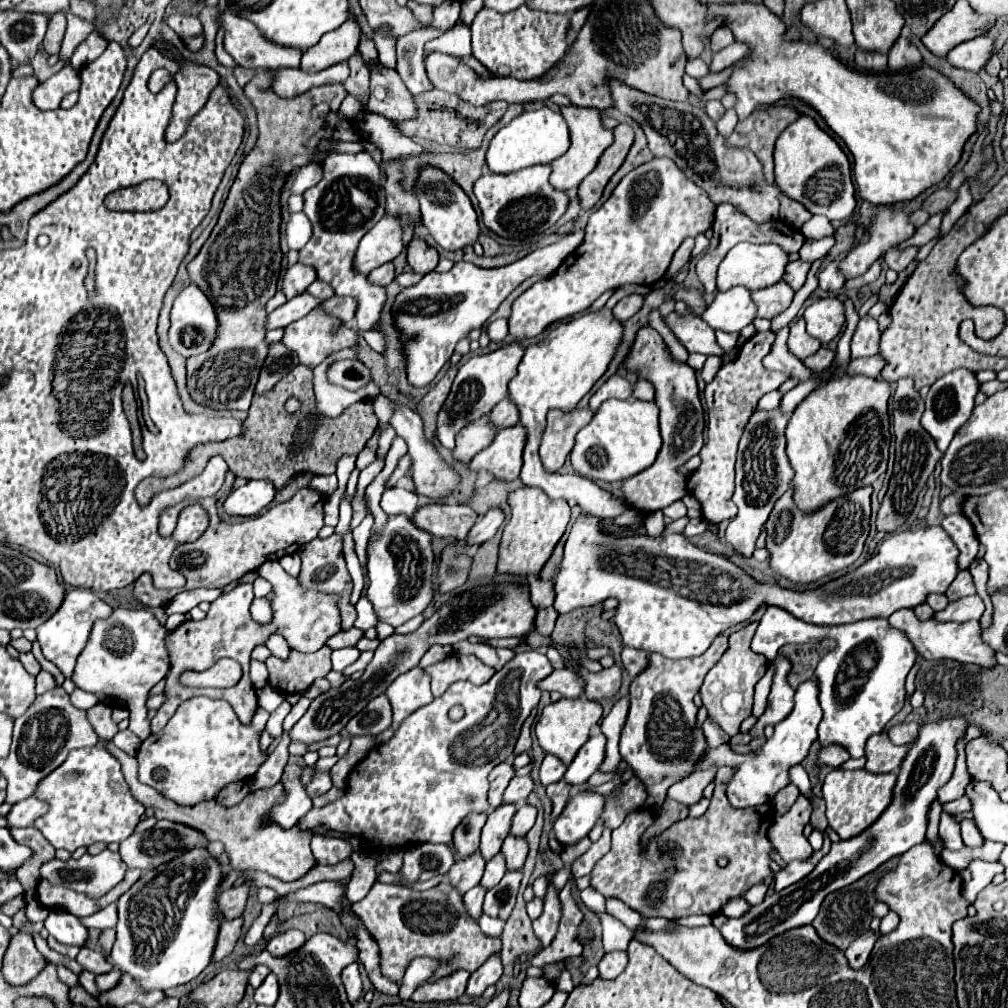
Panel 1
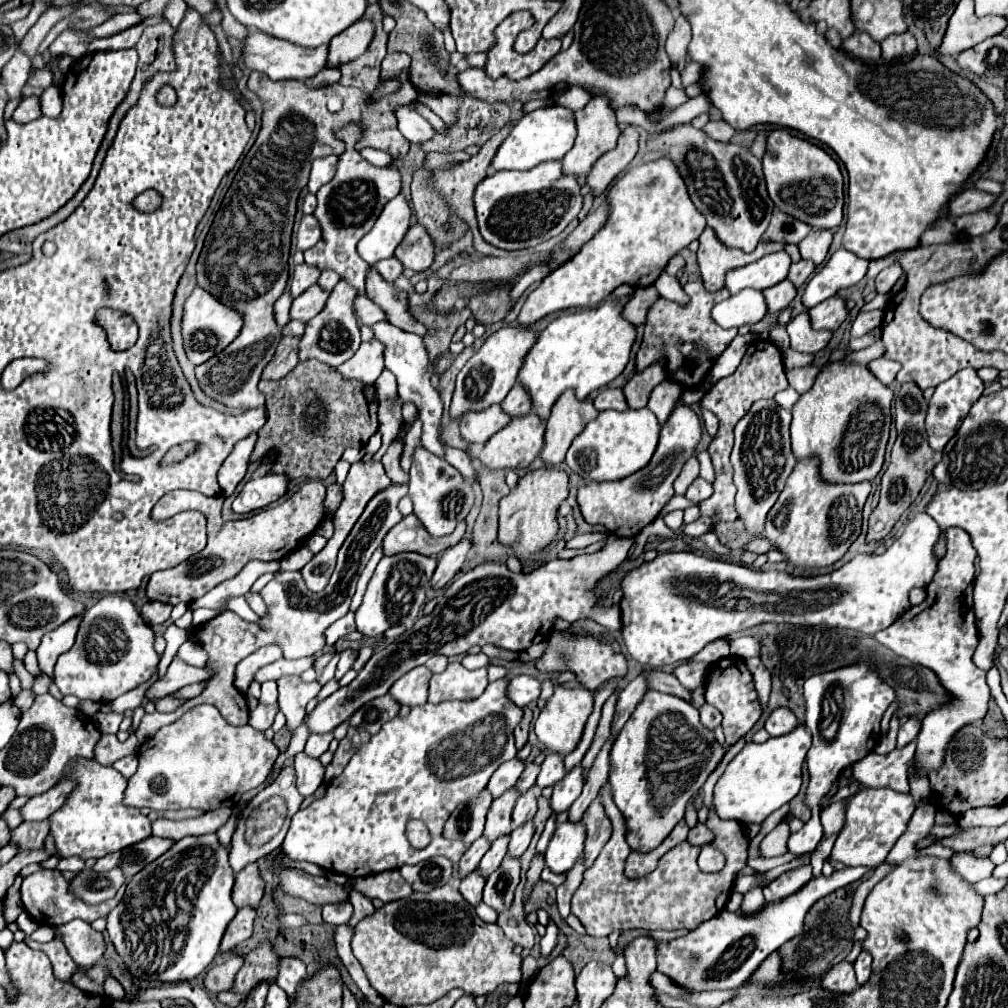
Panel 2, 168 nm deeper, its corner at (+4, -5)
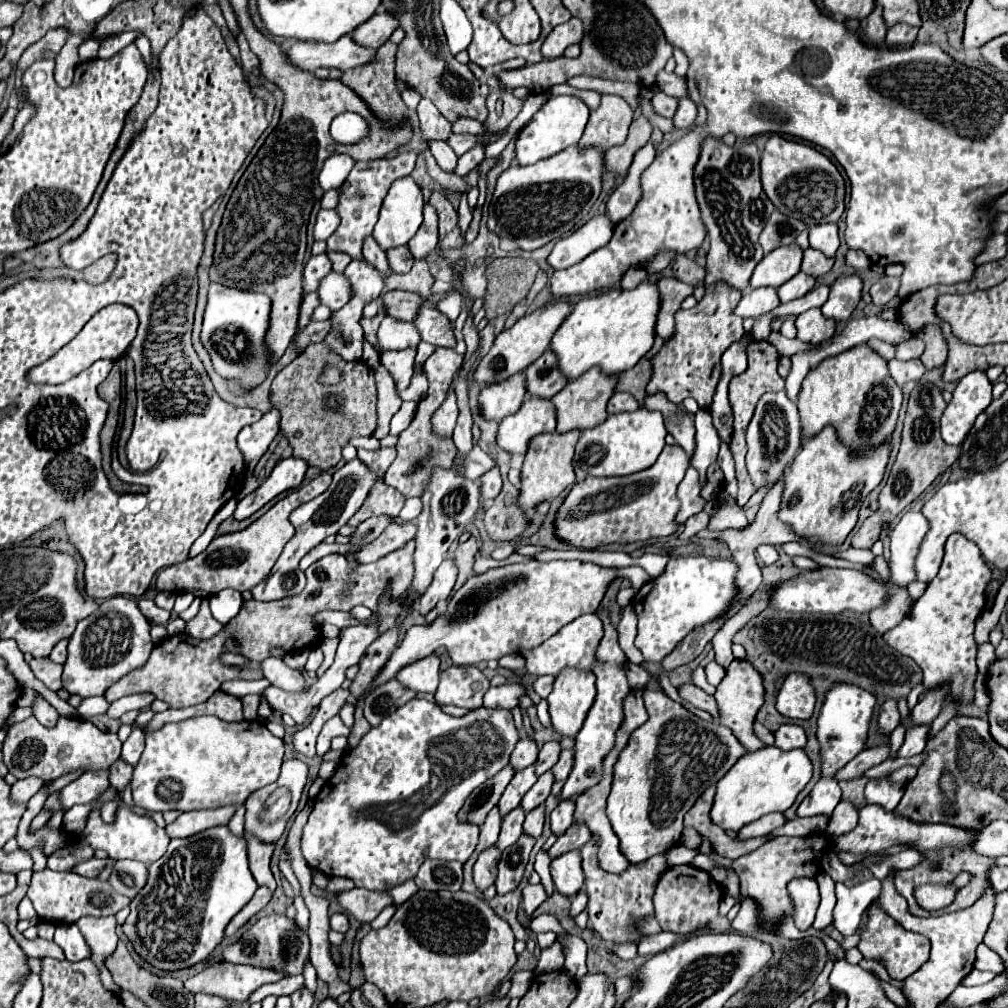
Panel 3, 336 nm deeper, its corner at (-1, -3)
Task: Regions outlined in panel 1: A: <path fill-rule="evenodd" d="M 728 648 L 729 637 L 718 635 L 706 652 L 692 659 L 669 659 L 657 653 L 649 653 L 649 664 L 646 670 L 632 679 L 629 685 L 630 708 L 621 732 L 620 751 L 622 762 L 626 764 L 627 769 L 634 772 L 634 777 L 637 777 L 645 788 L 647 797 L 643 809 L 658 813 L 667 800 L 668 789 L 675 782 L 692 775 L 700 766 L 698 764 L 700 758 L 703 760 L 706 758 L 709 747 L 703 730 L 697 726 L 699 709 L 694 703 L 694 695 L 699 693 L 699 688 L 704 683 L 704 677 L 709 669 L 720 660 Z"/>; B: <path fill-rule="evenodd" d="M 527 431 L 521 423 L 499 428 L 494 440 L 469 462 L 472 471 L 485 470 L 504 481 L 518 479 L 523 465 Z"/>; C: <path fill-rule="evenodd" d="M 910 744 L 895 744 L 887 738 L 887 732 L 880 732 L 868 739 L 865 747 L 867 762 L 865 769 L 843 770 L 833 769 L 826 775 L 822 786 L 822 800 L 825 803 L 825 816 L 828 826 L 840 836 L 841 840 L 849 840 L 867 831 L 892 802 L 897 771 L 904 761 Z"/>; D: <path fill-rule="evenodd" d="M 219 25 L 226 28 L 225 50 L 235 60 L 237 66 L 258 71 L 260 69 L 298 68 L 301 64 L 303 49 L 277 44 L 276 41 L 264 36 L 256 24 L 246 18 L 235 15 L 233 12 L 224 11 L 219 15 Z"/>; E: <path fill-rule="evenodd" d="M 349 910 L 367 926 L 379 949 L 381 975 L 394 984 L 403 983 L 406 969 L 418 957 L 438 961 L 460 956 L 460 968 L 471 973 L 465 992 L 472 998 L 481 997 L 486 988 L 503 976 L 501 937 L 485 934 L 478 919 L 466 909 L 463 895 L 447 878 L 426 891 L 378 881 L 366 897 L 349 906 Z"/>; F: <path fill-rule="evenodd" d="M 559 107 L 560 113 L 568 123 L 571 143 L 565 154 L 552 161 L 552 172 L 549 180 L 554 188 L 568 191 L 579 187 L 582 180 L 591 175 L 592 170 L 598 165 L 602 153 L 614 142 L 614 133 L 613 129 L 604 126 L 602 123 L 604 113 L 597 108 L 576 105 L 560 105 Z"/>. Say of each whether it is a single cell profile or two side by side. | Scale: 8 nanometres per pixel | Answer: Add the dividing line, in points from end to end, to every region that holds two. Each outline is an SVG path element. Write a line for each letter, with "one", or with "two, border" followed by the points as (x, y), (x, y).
A: one
B: one
C: two, border (865, 770), (874, 773), (893, 770), (896, 772)
D: one
E: two, border (500, 953), (488, 957), (471, 973)
F: one

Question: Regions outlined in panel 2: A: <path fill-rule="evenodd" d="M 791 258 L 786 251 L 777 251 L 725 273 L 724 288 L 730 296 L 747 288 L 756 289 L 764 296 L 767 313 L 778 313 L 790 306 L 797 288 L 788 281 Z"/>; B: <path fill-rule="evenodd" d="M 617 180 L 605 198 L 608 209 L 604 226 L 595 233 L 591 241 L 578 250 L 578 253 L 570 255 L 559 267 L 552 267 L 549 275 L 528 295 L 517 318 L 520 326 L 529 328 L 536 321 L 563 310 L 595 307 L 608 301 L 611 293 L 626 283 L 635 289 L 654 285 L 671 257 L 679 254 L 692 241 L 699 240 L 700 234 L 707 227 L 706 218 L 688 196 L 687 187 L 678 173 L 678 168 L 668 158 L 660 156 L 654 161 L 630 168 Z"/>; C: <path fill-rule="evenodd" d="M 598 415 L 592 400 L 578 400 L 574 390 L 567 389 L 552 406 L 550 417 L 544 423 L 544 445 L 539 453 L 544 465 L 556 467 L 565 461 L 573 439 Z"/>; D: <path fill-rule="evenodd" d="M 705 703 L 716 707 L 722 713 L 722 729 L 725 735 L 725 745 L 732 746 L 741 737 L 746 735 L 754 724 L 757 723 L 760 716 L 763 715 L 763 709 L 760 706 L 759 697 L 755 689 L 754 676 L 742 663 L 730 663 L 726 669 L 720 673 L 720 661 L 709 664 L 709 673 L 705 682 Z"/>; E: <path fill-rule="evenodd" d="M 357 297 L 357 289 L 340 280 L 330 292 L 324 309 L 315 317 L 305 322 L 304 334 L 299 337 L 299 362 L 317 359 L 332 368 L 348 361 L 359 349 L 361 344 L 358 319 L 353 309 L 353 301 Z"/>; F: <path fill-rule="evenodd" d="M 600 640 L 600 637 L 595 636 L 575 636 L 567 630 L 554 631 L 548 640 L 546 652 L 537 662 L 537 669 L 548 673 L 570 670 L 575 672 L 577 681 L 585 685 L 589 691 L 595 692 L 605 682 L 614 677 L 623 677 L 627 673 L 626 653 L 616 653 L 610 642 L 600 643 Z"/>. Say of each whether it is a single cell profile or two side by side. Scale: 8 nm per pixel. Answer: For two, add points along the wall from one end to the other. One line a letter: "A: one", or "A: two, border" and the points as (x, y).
A: two, border (787, 278), (768, 286), (761, 292)
B: one
C: one
D: one
E: one
F: one

